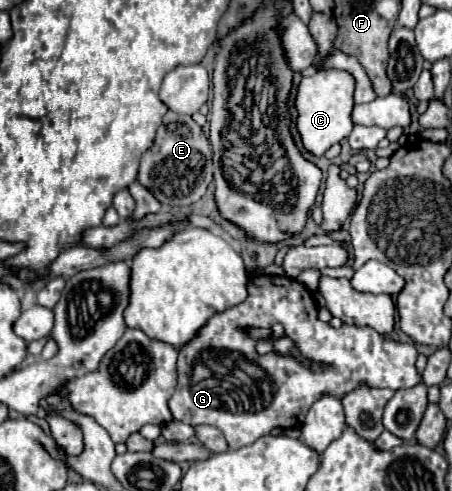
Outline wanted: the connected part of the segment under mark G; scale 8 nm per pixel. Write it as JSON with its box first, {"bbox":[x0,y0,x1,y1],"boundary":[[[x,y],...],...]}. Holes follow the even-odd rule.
{"bbox":[169,273,421,449],"boundary":[[[257,273],[249,279],[247,287],[249,295],[241,305],[213,315],[199,335],[181,347],[177,361],[179,381],[169,401],[177,421],[213,425],[223,431],[229,449],[239,449],[255,443],[261,435],[269,435],[273,429],[301,427],[305,421],[305,403],[309,411],[325,395],[343,399],[359,385],[397,391],[421,383],[421,375],[415,369],[417,349],[411,343],[393,341],[385,335],[379,337],[371,327],[343,325],[335,329],[319,321],[313,293],[297,279]],[[275,323],[283,325],[285,335],[293,339],[305,359],[325,367],[315,371],[305,367],[301,359],[277,351],[259,355],[249,329],[269,329]]]}

